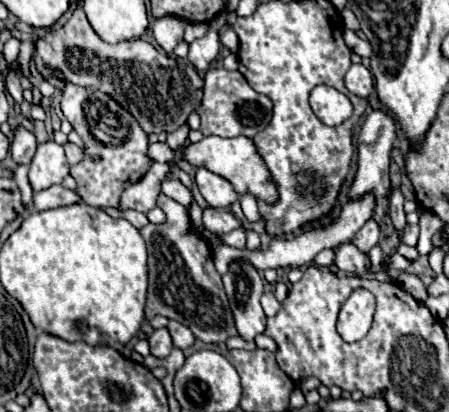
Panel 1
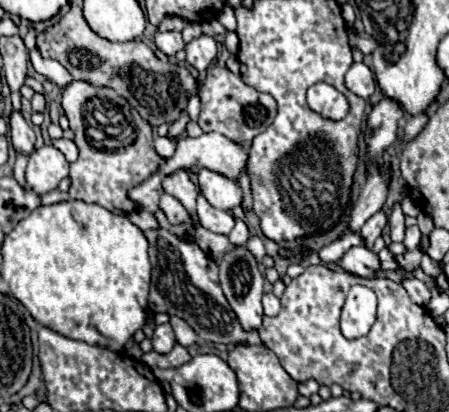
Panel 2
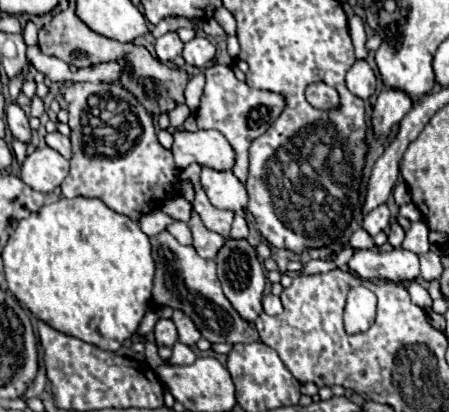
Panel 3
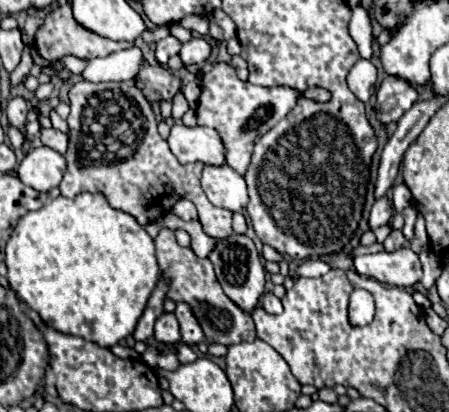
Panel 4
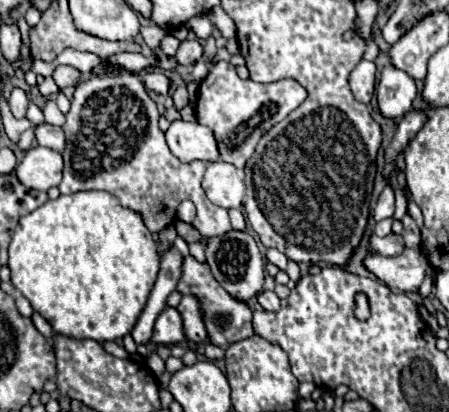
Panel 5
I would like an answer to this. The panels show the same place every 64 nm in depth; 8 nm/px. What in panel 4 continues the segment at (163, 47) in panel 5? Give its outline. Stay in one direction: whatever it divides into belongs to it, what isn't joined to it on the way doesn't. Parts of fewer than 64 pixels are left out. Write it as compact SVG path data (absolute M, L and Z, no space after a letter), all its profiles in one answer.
M166 36L166 38L162 38L162 40L156 44L156 60L158 60L162 66L166 66L168 58L174 56L174 54L178 54L180 48L182 48L180 40L176 40L174 36Z

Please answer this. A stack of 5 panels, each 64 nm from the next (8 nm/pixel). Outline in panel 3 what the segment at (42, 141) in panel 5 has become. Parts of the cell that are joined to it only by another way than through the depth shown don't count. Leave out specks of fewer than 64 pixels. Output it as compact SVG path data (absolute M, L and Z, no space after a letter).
M52 132L52 134L46 134L44 136L44 140L46 140L46 144L50 146L50 148L54 148L54 150L58 150L64 158L70 158L72 156L72 148L70 148L70 138L66 138L66 136L62 136L60 132Z

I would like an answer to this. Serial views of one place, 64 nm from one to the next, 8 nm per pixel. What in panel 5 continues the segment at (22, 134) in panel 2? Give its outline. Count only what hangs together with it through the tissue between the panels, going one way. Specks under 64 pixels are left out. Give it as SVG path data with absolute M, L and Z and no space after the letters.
M14 88L12 94L10 94L10 98L8 98L8 104L10 104L12 114L16 118L24 118L26 108L28 108L28 96L26 96L26 92L22 88Z

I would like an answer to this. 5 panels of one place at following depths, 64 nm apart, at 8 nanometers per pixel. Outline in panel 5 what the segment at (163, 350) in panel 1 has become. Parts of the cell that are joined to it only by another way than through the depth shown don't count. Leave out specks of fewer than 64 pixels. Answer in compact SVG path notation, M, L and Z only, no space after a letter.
M166 306L162 310L162 314L158 316L156 324L154 324L154 334L152 334L152 342L154 344L164 344L164 346L170 346L170 344L180 344L184 342L186 336L184 336L184 328L182 328L182 316L176 308L172 306Z

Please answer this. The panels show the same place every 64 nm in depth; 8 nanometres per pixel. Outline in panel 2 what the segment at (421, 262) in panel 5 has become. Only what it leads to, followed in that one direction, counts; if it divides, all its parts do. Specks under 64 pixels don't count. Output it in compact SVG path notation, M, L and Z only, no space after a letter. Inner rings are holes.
M366 246L350 248L350 250L340 258L340 266L342 266L346 272L352 272L352 274L362 276L362 278L372 278L376 272L382 270L378 254L374 254L374 252L372 252L370 248L366 248ZM416 249L416 254L414 252L404 252L404 254L398 254L394 256L394 260L398 262L398 266L406 272L414 272L416 268L420 268L420 262L422 258L422 251Z

